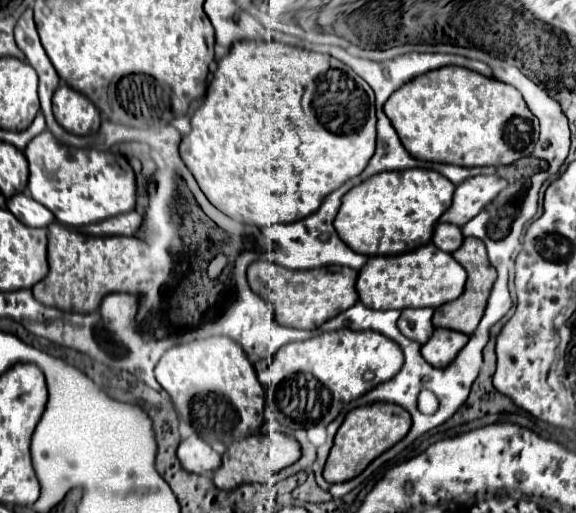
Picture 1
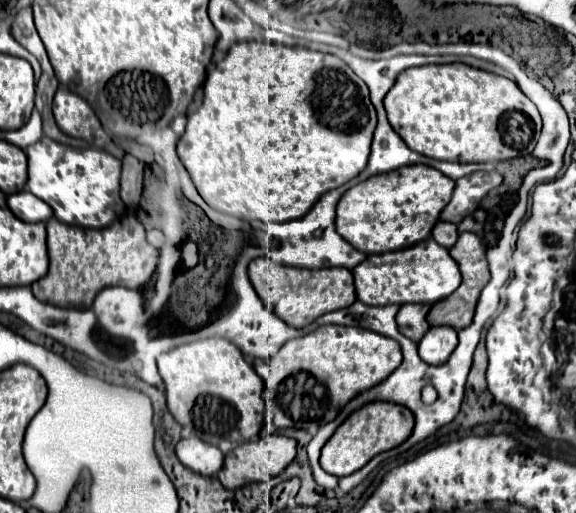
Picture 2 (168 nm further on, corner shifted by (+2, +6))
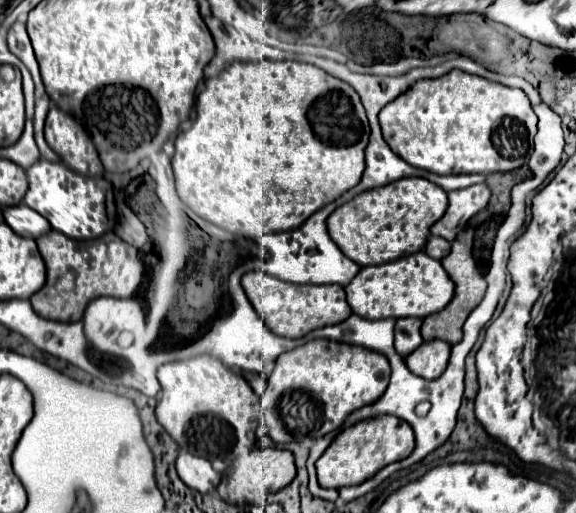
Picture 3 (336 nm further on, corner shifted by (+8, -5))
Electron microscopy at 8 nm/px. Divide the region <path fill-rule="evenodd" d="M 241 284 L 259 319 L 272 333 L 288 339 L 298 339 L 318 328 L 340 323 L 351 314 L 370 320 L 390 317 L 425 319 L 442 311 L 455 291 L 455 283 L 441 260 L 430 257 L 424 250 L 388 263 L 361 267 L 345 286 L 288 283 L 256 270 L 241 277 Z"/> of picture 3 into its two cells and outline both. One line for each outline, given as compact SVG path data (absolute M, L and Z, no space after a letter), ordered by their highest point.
M420 250L388 263L361 267L344 289L352 314L363 319L425 319L428 315L438 314L438 311L442 311L450 303L455 283L446 273L441 260L434 259L424 250Z
M256 270L241 277L241 284L253 309L258 312L259 319L262 319L272 333L280 337L298 339L318 328L340 323L352 314L342 285L288 283Z

